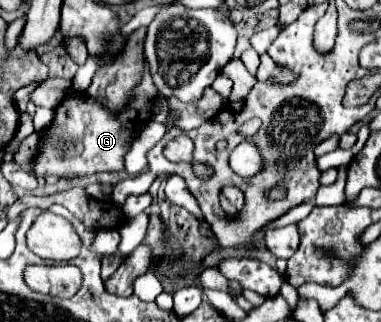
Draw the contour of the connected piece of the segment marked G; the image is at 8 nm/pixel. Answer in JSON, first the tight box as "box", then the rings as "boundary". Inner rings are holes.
{"box":[31,69,159,177],"boundary":[[[145,69],[143,81],[135,87],[133,93],[135,99],[117,117],[113,117],[105,107],[101,107],[95,101],[85,101],[79,95],[67,97],[57,107],[53,125],[43,131],[41,153],[31,163],[31,169],[41,177],[47,175],[85,177],[101,171],[121,171],[123,157],[129,151],[133,137],[139,133],[139,129],[145,127],[145,121],[151,119],[151,107],[159,97],[159,91],[153,85],[149,69]],[[139,111],[141,111],[141,121],[139,121]]]}

